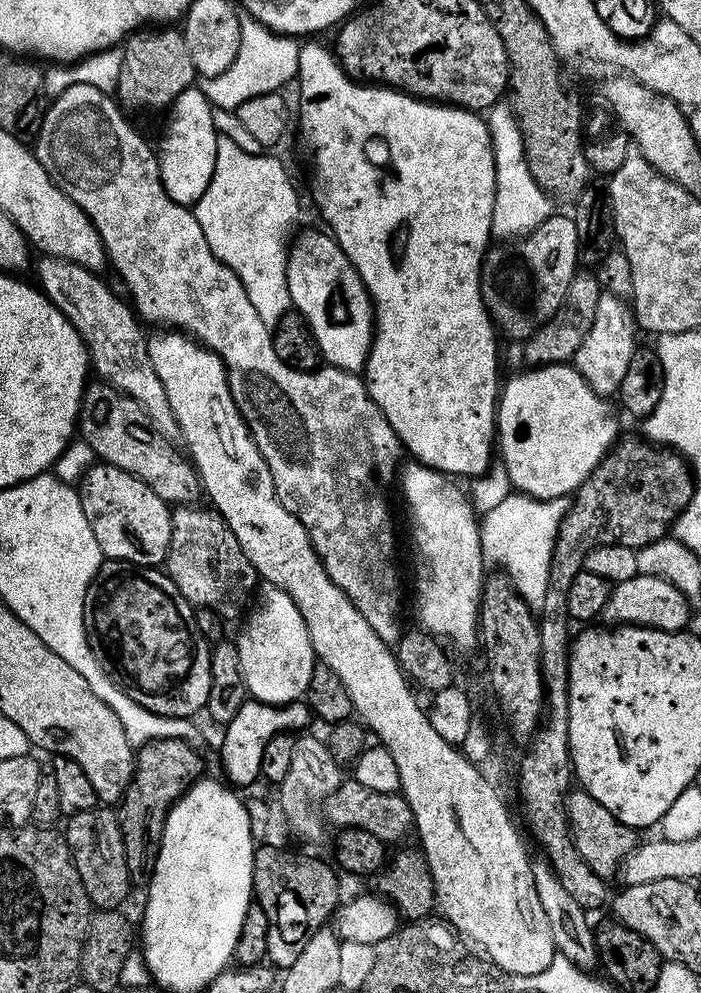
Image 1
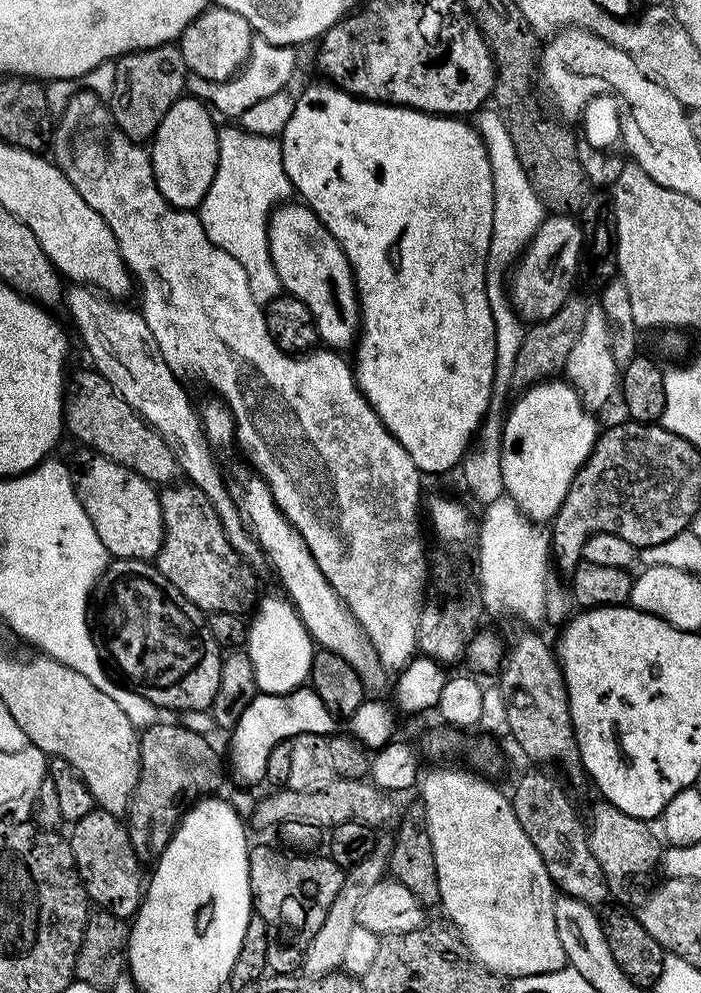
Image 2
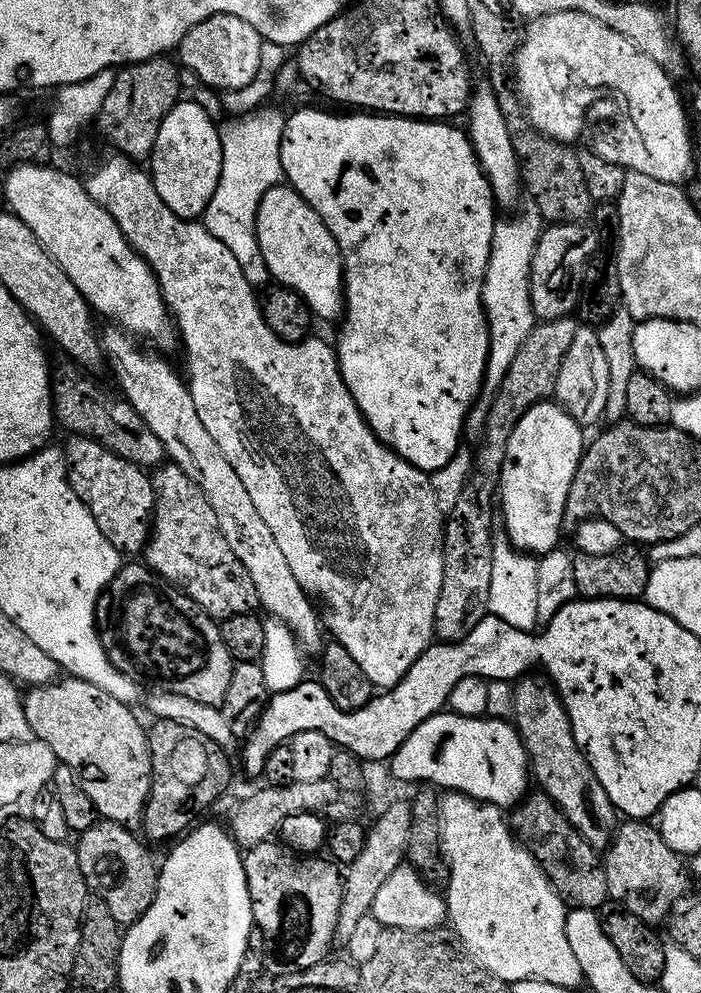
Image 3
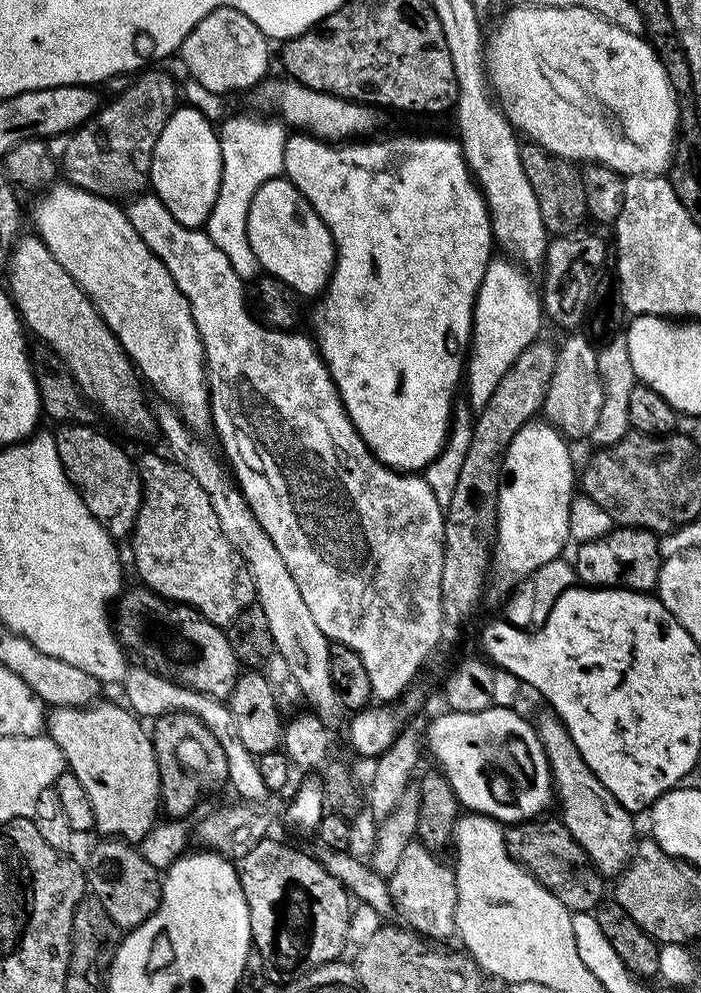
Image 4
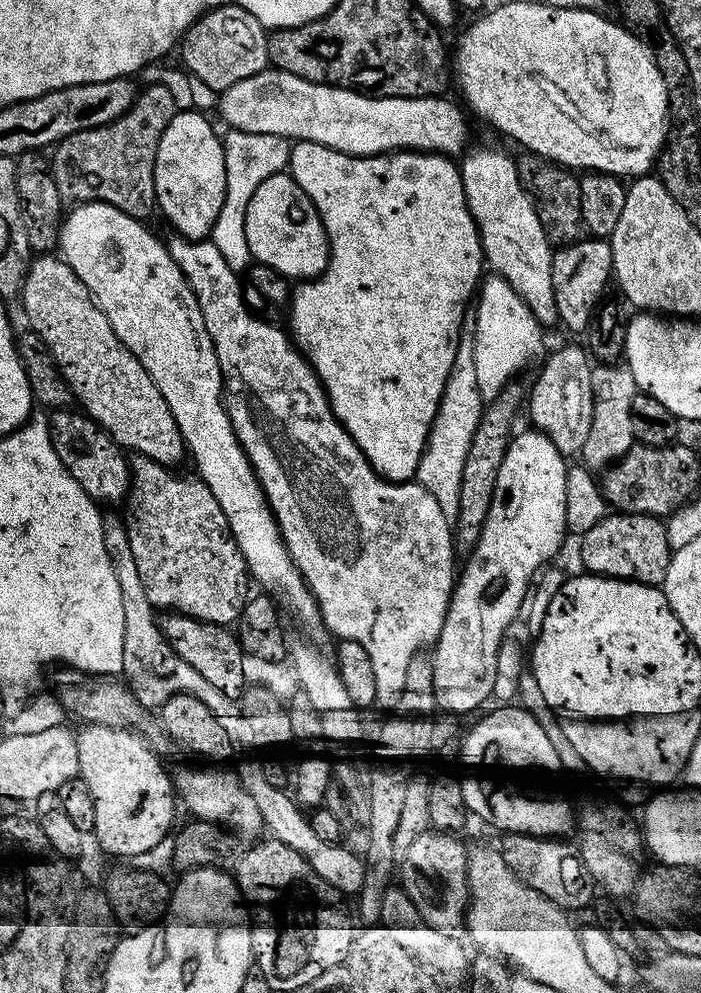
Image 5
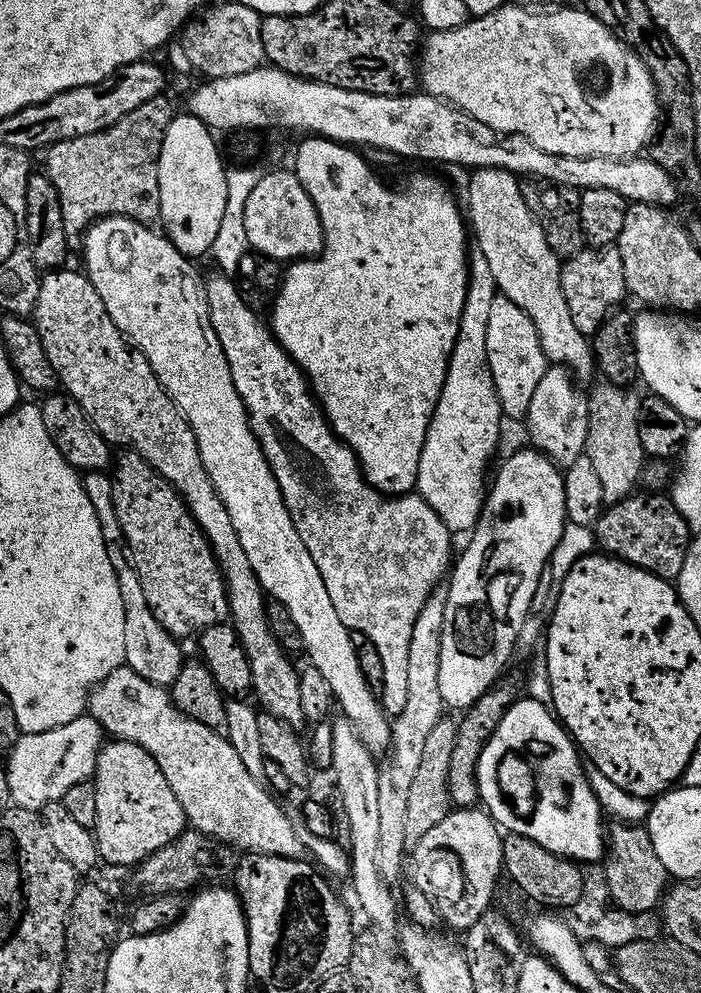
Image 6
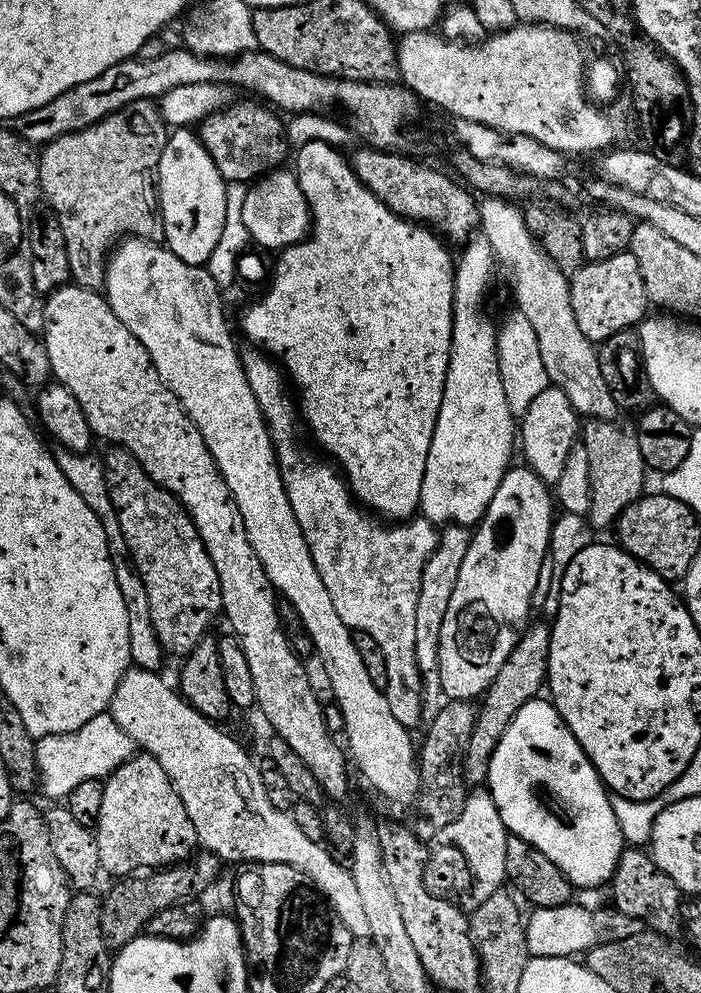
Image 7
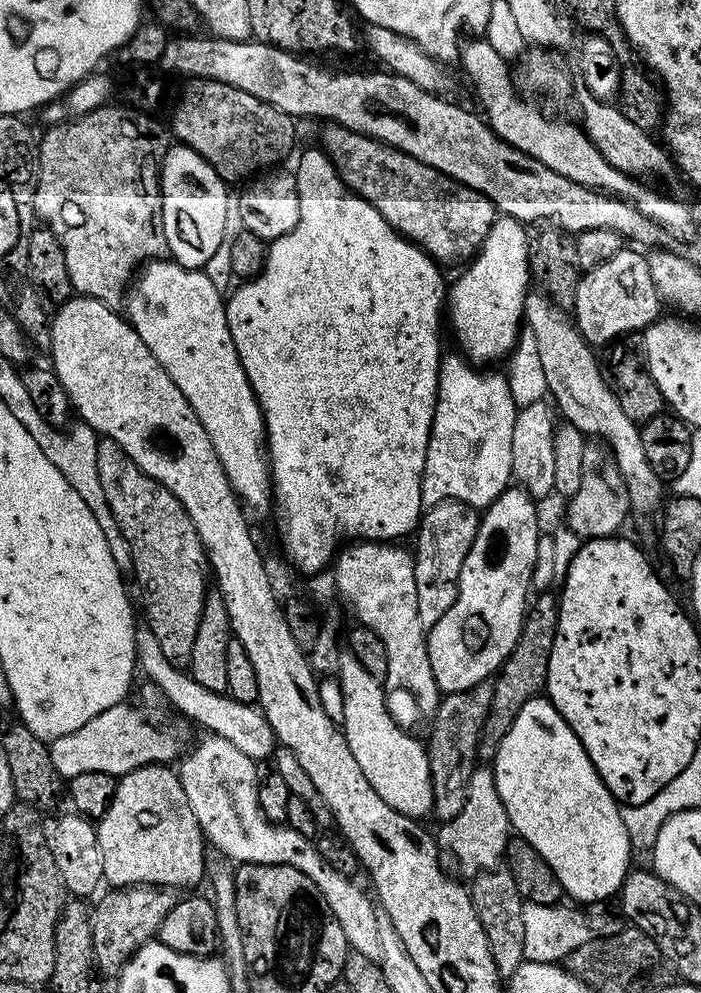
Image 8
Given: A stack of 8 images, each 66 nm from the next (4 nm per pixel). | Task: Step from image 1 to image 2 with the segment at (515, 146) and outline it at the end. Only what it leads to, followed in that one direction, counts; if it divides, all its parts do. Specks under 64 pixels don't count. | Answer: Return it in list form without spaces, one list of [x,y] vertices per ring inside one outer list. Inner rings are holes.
[[[484,110],[479,113],[478,131],[488,148],[488,161],[492,167],[492,185],[494,186],[494,226],[492,227],[490,250],[488,251],[488,282],[486,287],[490,310],[494,314],[494,334],[496,335],[496,369],[492,383],[492,404],[498,406],[503,402],[508,388],[513,387],[514,358],[518,358],[518,346],[522,346],[526,327],[525,321],[520,319],[516,309],[513,308],[509,293],[506,291],[506,273],[513,261],[531,242],[532,235],[546,218],[546,209],[538,198],[538,194],[530,186],[530,178],[526,178],[526,170],[522,170],[522,166],[518,162],[514,142],[506,130],[499,111],[488,111]]]

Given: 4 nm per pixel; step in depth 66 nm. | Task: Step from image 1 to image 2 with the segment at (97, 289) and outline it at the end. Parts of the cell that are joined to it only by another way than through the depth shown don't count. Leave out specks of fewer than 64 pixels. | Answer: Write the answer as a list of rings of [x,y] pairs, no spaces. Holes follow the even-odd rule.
[[[69,285],[65,289],[64,307],[66,306],[79,334],[80,338],[88,350],[91,358],[91,367],[96,372],[102,374],[110,382],[115,392],[127,402],[163,439],[170,450],[173,451],[175,460],[180,466],[181,475],[196,488],[206,494],[214,510],[222,522],[223,530],[226,532],[227,541],[233,546],[236,553],[245,559],[247,563],[263,561],[264,551],[257,542],[251,529],[247,525],[239,503],[234,496],[231,496],[228,486],[211,454],[211,445],[208,443],[207,436],[204,434],[203,423],[199,413],[196,412],[190,402],[187,392],[184,390],[177,373],[172,372],[169,364],[161,356],[161,352],[156,345],[153,334],[146,324],[143,313],[139,309],[126,308],[120,302],[114,301],[111,297],[105,296],[102,292],[90,287],[89,285]]]

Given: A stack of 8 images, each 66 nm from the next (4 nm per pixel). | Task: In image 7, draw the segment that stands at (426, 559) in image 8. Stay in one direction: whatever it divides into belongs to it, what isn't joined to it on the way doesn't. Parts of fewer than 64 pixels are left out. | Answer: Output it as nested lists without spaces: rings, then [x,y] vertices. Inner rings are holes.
[[[445,523],[439,529],[436,548],[428,555],[428,561],[422,570],[422,582],[418,586],[418,607],[414,610],[414,658],[420,671],[422,712],[428,718],[438,714],[438,710],[442,710],[442,706],[446,703],[438,666],[438,642],[442,638],[442,618],[446,618],[446,606],[450,606],[450,594],[454,594],[454,586],[458,582],[458,570],[462,570],[462,558],[466,558],[466,550],[471,541],[472,532],[465,525]]]

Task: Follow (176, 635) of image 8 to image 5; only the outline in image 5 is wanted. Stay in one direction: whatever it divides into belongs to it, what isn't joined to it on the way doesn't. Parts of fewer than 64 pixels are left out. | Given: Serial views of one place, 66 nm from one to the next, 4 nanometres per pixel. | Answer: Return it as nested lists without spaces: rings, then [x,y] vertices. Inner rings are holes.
[[[139,454],[128,456],[128,537],[134,562],[138,565],[138,578],[146,586],[146,594],[153,608],[172,614],[192,616],[208,624],[232,626],[239,621],[245,600],[249,599],[250,573],[244,555],[228,531],[228,523],[203,480],[187,480],[167,464],[154,462]]]

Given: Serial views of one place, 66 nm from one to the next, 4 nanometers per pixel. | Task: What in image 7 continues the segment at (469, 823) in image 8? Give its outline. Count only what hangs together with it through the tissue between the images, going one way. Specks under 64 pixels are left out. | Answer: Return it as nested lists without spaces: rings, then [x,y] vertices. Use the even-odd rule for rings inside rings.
[[[474,788],[468,793],[466,806],[463,807],[462,813],[445,829],[438,830],[433,842],[452,845],[461,850],[471,870],[470,895],[473,896],[475,903],[480,903],[498,892],[503,887],[502,882],[505,883],[507,879],[505,868],[508,838],[509,833],[502,822],[501,815],[498,814],[493,796],[486,788]]]

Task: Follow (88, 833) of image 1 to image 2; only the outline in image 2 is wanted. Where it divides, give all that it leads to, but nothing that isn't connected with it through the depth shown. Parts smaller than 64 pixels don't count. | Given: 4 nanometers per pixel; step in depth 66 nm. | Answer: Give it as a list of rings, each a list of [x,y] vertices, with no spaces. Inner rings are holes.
[[[94,811],[71,825],[70,843],[76,859],[80,881],[88,892],[88,899],[97,909],[121,918],[135,917],[146,893],[145,877],[140,877],[140,861],[130,846],[125,821],[109,812]]]

